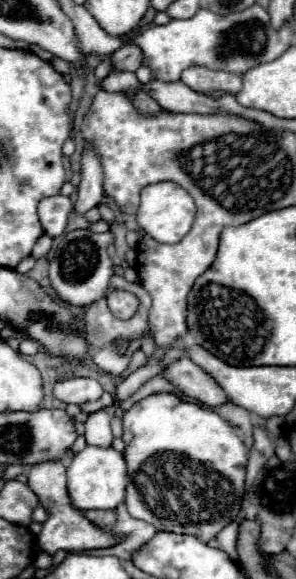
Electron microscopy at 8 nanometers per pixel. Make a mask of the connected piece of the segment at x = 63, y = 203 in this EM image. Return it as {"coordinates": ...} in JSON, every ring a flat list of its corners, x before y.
{"coordinates":[[63,195,45,197,39,203,37,211,45,233,49,237,59,237,67,227,67,219,69,219,69,213,73,211,73,203,69,197,63,197]]}

